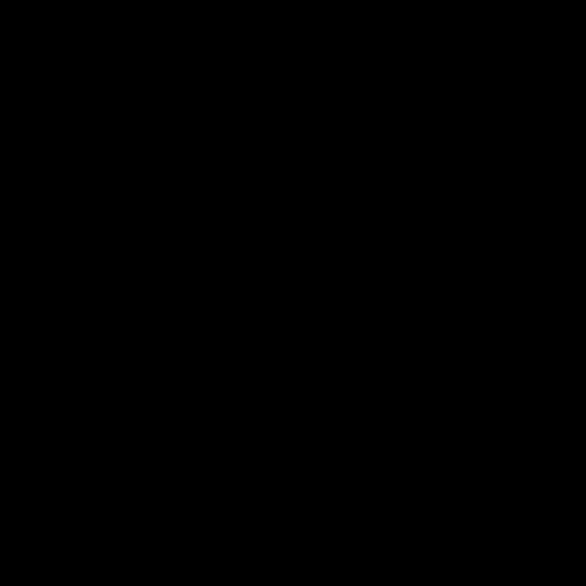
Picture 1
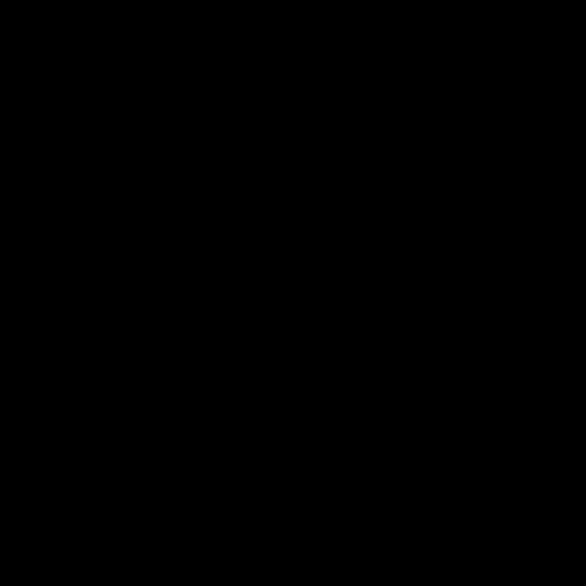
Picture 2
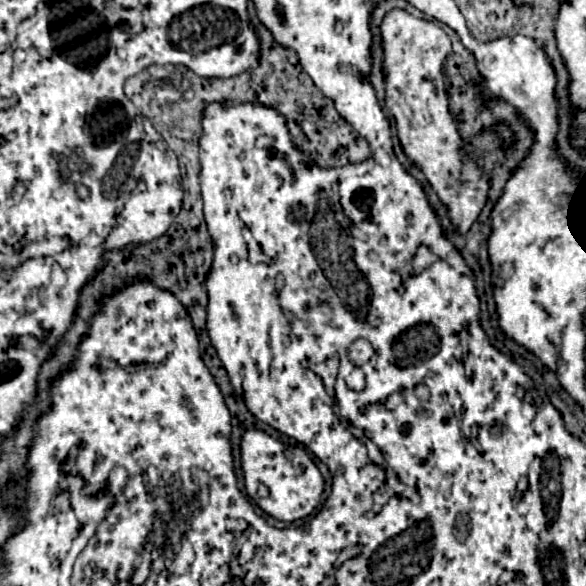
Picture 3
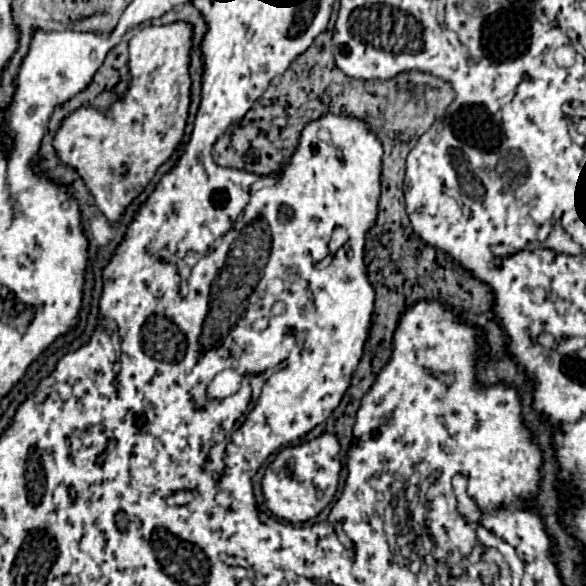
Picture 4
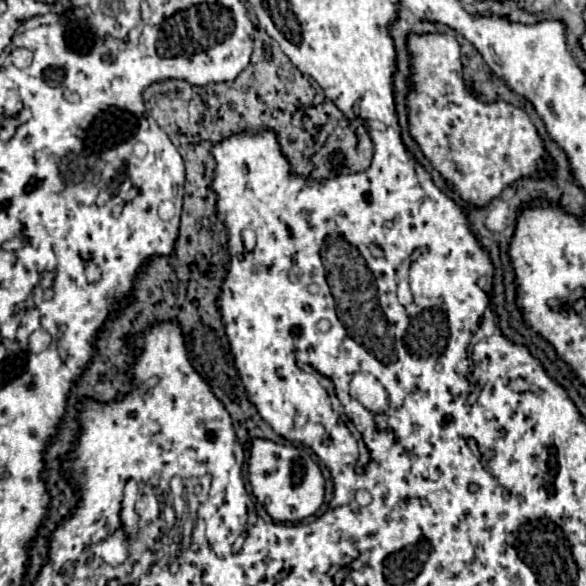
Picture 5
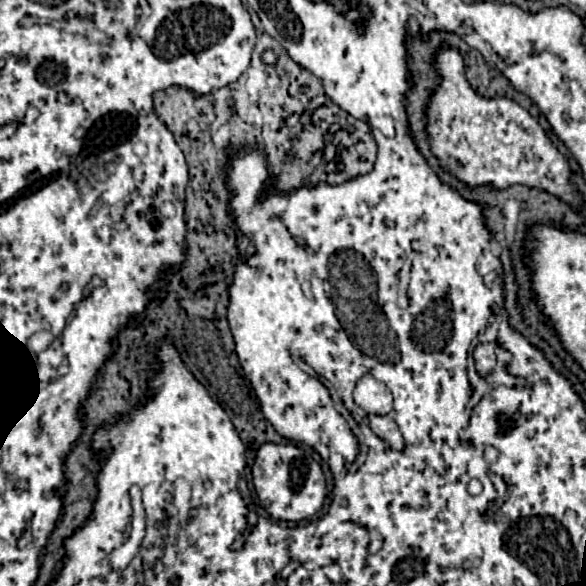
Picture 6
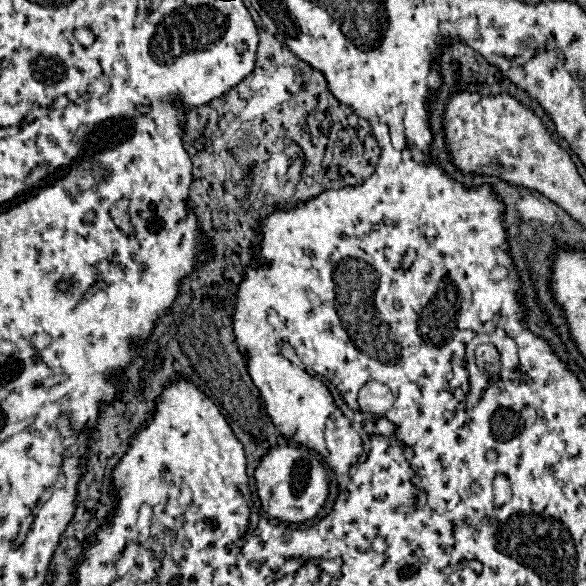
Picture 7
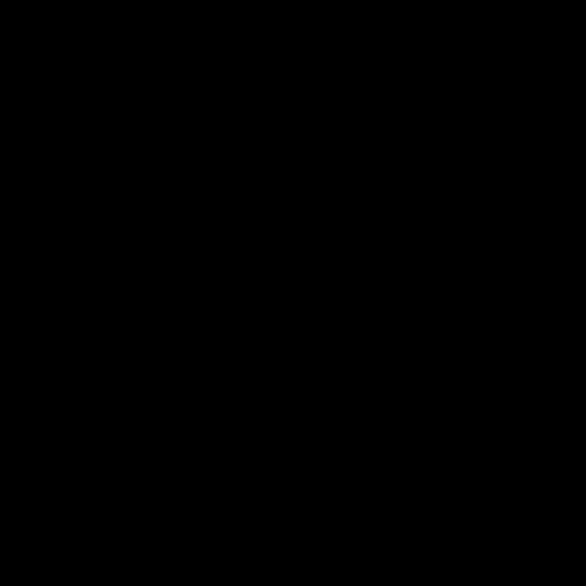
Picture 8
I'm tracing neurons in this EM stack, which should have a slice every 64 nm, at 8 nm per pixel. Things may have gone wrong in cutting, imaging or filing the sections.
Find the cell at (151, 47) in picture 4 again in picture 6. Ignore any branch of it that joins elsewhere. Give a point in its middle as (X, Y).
(481, 141)

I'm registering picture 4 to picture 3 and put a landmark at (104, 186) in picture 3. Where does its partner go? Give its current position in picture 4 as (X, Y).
(481, 186)

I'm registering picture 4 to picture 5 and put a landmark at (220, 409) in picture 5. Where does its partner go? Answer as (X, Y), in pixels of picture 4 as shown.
(365, 409)

